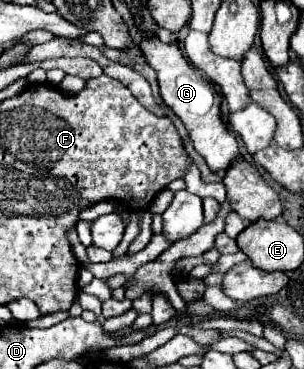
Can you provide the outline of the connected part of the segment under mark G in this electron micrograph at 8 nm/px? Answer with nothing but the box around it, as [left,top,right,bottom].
[142,37,238,173]

